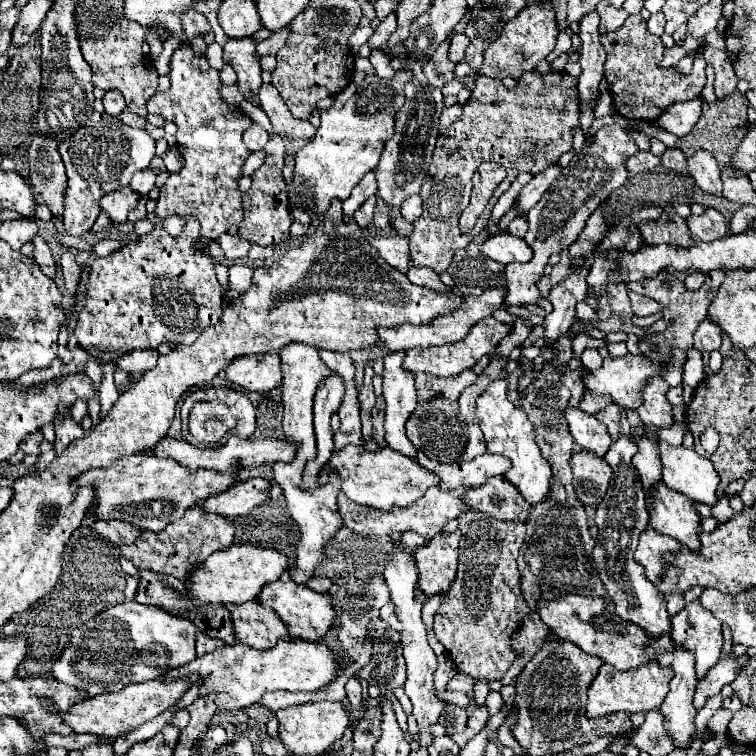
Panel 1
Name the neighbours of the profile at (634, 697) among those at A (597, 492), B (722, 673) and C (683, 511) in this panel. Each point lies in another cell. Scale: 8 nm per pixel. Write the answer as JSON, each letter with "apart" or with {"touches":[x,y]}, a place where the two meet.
{"A":"apart","B":"apart","C":"apart"}

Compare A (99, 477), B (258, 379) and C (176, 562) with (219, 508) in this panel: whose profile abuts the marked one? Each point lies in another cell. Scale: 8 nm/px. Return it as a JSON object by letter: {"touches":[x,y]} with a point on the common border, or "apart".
{"A":{"touches":[216,493]},"B":"apart","C":{"touches":[214,513]}}

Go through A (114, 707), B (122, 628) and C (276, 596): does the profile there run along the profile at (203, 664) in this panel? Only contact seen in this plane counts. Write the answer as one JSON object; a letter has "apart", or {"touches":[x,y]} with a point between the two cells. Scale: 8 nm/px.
{"A":{"touches":[173,678]},"B":{"touches":[179,666]},"C":{"touches":[303,639]}}

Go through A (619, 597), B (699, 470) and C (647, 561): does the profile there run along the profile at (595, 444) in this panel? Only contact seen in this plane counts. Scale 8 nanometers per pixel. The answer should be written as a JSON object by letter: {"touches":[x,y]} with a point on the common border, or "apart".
{"A":{"touches":[608,449]},"B":"apart","C":"apart"}

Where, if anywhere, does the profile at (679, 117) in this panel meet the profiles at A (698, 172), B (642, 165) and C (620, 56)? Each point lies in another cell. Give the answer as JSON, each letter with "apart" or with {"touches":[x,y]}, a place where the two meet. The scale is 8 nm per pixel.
{"A":"apart","B":"apart","C":{"touches":[677,102]}}

